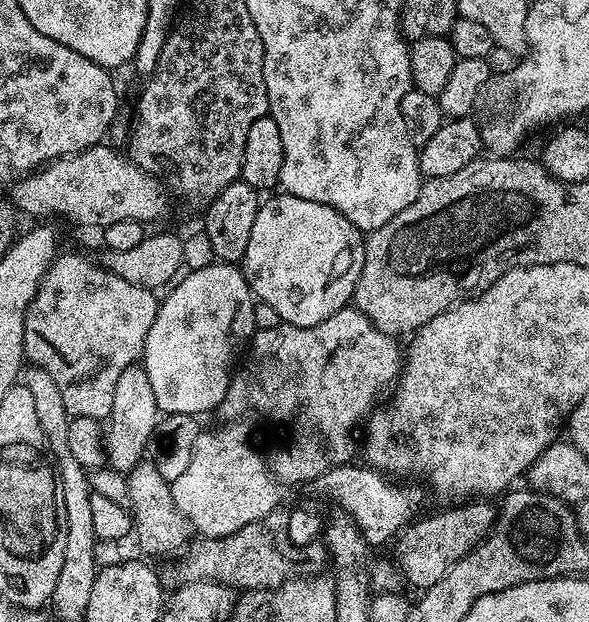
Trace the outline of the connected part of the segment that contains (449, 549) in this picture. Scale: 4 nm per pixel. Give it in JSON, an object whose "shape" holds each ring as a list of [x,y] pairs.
{"shape":[[[461,502],[456,506],[445,506],[449,508],[435,513],[434,516],[422,515],[414,519],[395,540],[395,564],[399,572],[405,575],[406,582],[414,584],[417,590],[435,586],[435,582],[439,582],[439,578],[443,578],[443,574],[447,574],[447,570],[451,570],[451,566],[459,562],[459,558],[463,558],[480,540],[484,540],[499,515],[498,509],[489,504],[492,503]]]}

